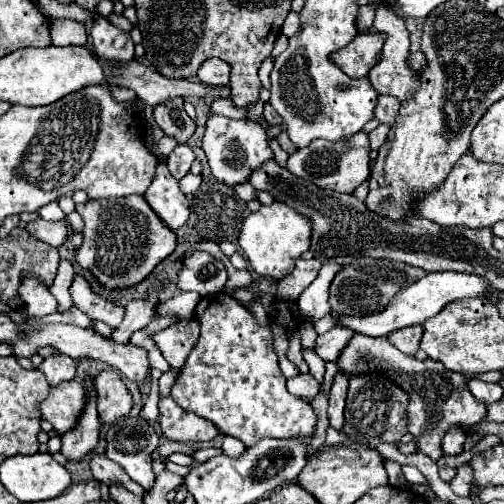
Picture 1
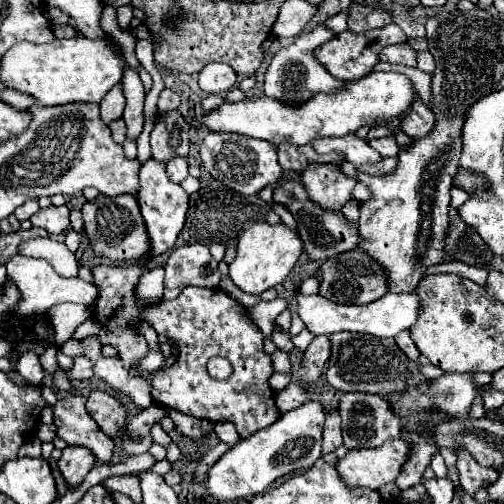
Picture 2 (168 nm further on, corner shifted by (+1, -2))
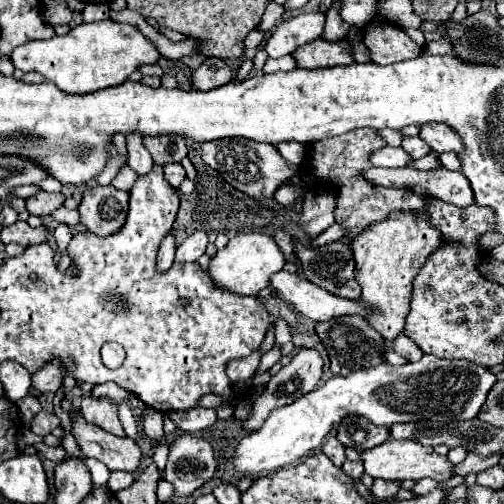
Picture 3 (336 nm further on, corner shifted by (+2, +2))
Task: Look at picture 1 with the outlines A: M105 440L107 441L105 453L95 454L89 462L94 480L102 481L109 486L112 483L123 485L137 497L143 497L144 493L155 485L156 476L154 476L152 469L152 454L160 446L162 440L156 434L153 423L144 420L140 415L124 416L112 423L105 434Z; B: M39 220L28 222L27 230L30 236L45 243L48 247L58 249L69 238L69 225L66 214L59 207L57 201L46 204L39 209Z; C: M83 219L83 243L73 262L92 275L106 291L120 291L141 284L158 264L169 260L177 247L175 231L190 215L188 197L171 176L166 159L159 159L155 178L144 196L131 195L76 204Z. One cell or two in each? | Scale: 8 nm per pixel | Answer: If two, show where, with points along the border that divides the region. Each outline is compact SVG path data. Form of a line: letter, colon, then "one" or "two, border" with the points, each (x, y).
A: two, border (105, 453), (125, 472), (144, 492)
B: two, border (40, 216), (42, 219), (52, 221), (65, 220)
C: two, border (144, 196), (154, 213), (174, 231)

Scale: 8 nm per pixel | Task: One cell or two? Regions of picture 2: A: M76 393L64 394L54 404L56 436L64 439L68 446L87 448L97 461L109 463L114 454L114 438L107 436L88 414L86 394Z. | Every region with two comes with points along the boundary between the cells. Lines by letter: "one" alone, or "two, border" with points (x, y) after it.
A: one

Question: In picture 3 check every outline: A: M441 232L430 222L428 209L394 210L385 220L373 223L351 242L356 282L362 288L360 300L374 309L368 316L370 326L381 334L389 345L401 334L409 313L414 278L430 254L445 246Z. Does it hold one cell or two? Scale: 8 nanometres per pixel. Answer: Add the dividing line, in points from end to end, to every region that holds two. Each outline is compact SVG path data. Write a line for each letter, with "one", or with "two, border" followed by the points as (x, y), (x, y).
A: one

